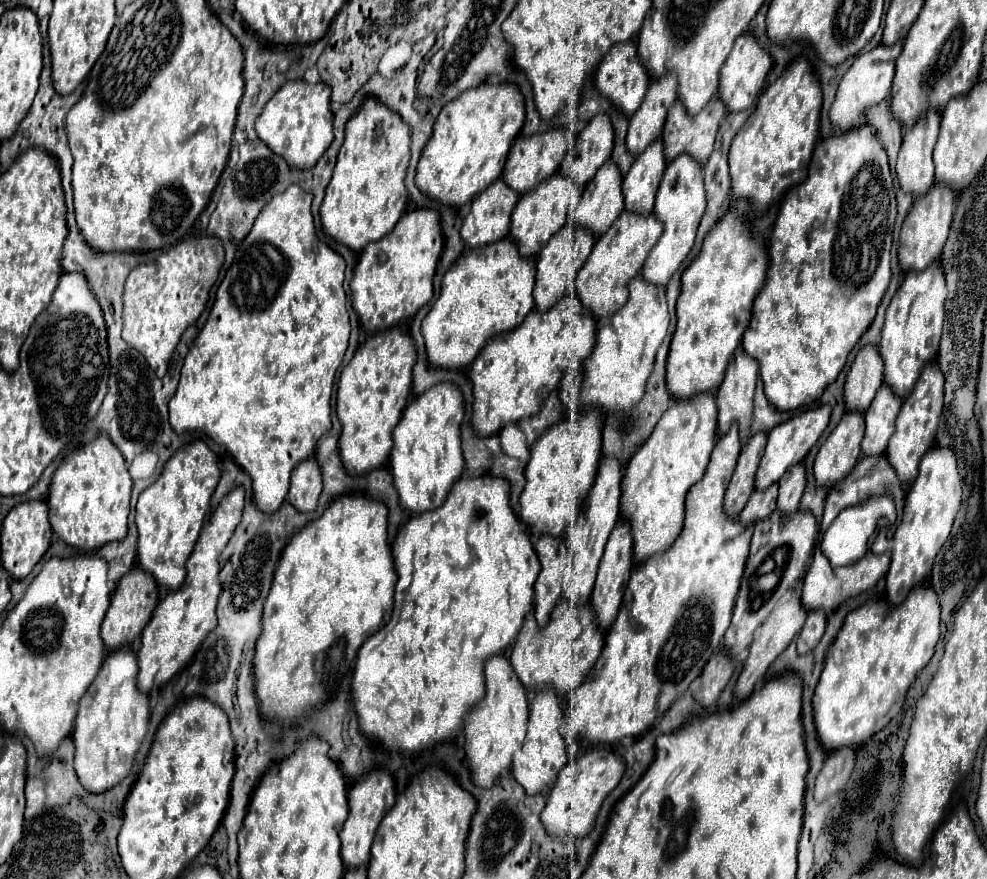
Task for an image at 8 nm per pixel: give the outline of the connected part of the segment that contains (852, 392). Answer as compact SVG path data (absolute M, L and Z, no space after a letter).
M866 345L856 353L844 385L844 401L850 411L866 413L876 391L882 387L884 363L874 345Z

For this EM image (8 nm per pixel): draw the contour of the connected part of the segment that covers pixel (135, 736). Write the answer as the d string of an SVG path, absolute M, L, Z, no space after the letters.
M130 647L110 651L100 667L100 673L84 693L76 715L72 739L76 745L76 775L86 791L102 793L118 785L132 769L136 751L148 729L150 701L136 685L136 653Z

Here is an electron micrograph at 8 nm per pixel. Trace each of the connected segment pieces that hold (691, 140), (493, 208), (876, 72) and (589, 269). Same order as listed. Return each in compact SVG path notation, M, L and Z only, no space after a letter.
M716 97L712 99L696 117L690 117L682 105L682 101L674 101L672 109L668 111L668 117L666 117L666 123L664 123L664 131L662 131L662 143L664 143L664 153L666 153L666 159L672 161L676 155L680 153L686 153L690 155L694 161L698 163L706 163L710 153L712 153L712 147L714 147L714 139L716 139L716 133L720 129L720 121L724 119L726 115L726 107L724 103Z
M504 179L494 181L484 193L476 195L470 213L462 223L462 239L470 247L484 247L492 241L504 239L518 197L520 195L512 191Z
M898 41L892 47L878 45L876 49L856 57L854 65L842 77L838 93L836 93L836 101L830 109L830 121L834 127L848 131L848 129L860 125L864 121L864 115L862 115L864 109L884 101L890 95L890 87L892 87L892 79L894 79L894 61L898 59L900 51L902 51L902 41Z
M624 211L612 227L596 239L596 245L588 257L588 261L582 265L578 277L576 277L576 287L578 287L578 299L584 305L584 309L590 309L592 315L598 321L606 321L620 309L626 299L628 299L628 281L636 275L640 275L640 269L644 265L644 259L652 245L660 239L662 225L656 221L654 215L640 215L632 211Z

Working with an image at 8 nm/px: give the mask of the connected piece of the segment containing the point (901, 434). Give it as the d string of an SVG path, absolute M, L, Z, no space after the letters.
M930 361L928 365L924 365L912 395L904 401L896 419L896 431L890 437L888 449L886 449L886 457L890 465L896 469L902 483L912 483L916 479L920 459L934 443L942 407L944 407L944 375L940 371L940 365L936 361Z

